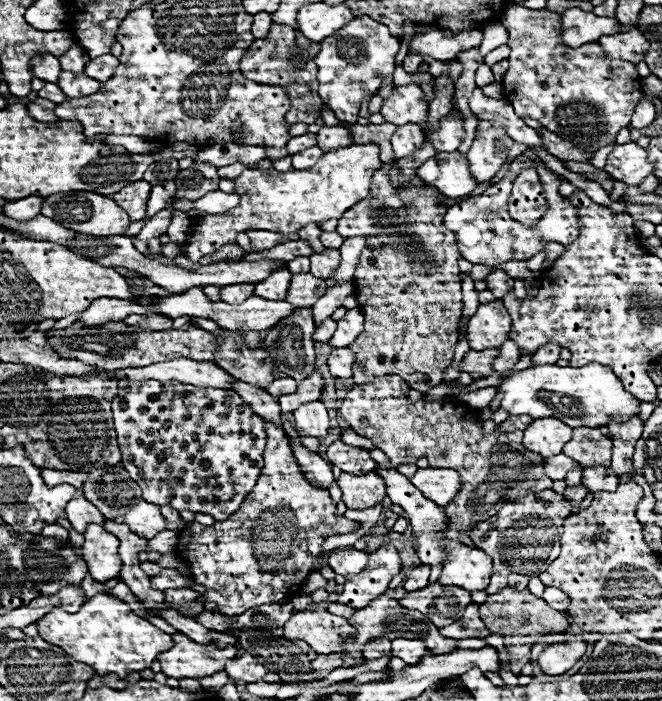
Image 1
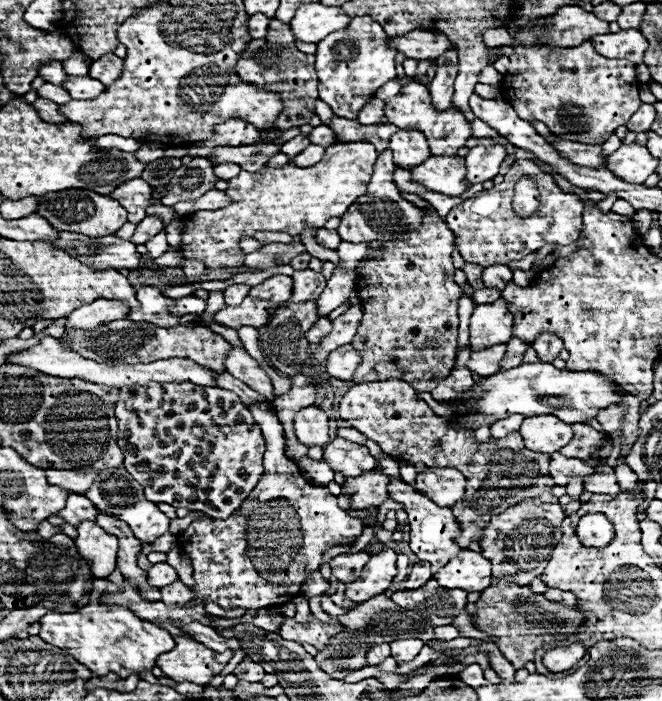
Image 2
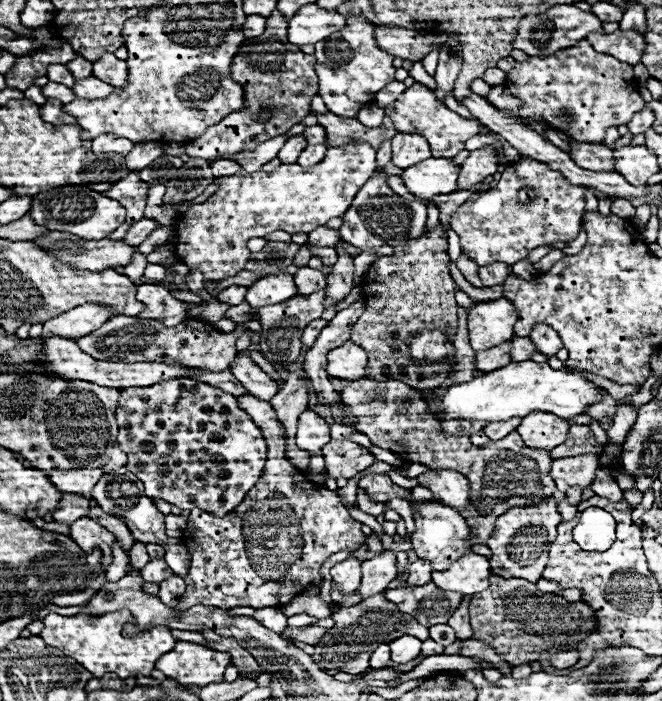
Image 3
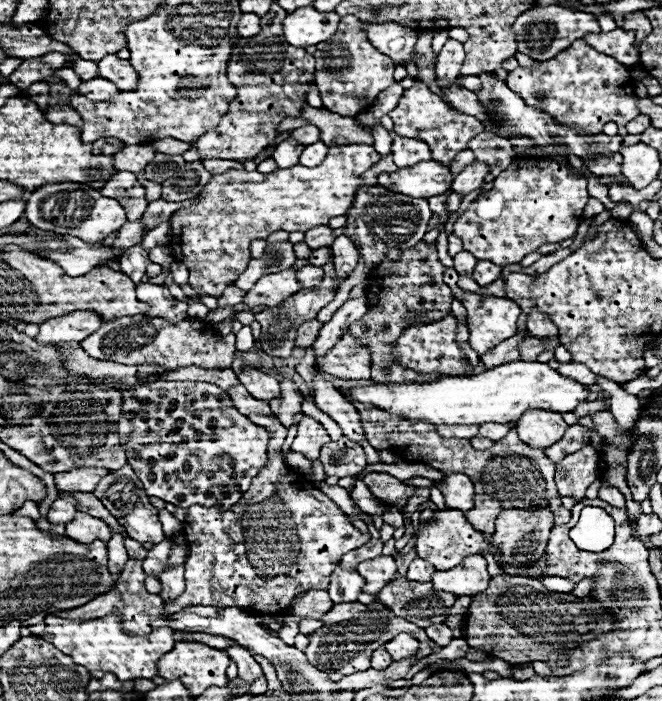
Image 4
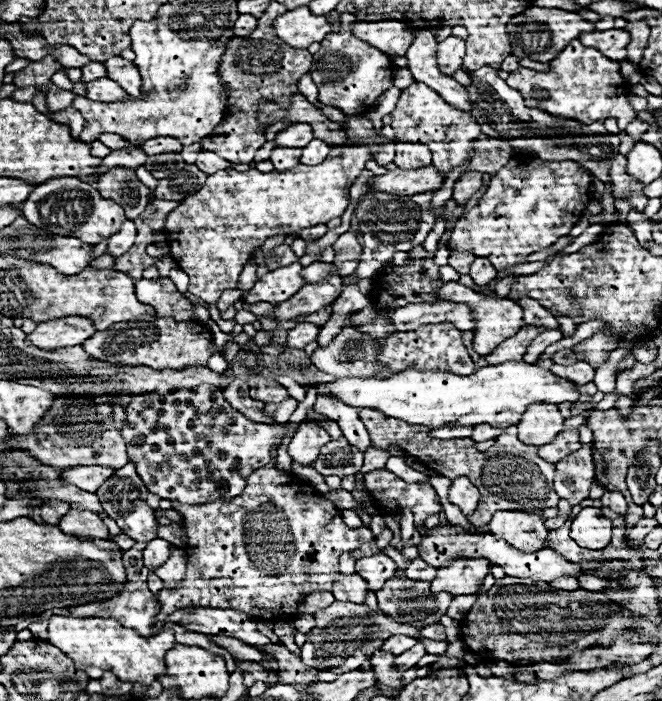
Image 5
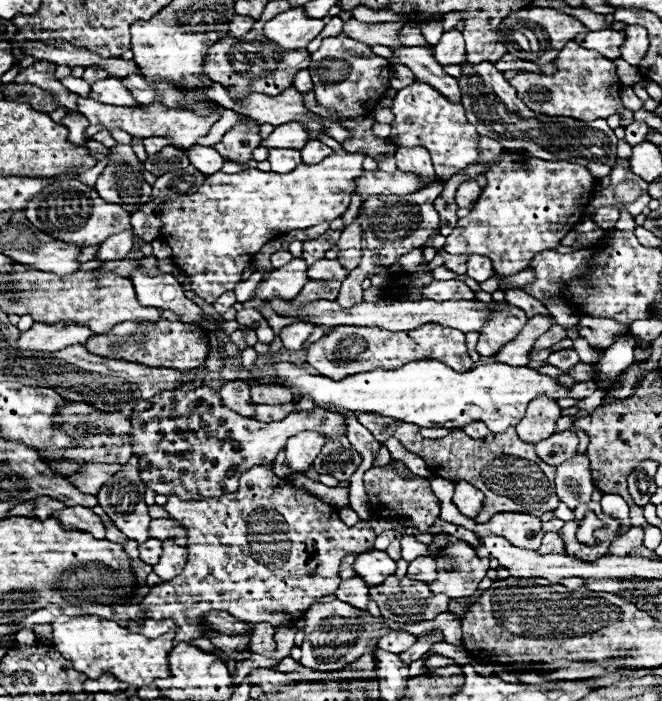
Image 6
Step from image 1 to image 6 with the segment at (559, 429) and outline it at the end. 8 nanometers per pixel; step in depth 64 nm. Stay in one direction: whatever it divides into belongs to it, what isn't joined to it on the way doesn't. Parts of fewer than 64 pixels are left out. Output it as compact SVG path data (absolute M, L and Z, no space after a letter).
M538 396L528 404L526 416L516 426L518 436L524 442L536 444L542 438L548 438L554 434L556 422L560 418L560 406L550 396Z

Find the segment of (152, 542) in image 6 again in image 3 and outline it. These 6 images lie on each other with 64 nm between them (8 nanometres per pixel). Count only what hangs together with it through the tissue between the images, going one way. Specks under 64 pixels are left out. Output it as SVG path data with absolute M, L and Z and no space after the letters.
M154 558L154 560L150 560L150 562L140 570L140 574L142 574L142 578L144 578L146 582L156 582L156 584L160 584L164 578L168 578L168 574L172 574L172 570L168 568L168 564L166 564L164 558Z

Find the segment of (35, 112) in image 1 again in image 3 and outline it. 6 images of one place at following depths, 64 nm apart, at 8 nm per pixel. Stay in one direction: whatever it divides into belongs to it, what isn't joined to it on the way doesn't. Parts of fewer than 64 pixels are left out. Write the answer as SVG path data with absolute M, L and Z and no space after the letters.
M48 100L44 106L40 106L40 114L42 114L42 118L46 120L46 122L50 122L50 124L76 124L78 120L74 118L74 116L70 116L70 114L66 114L64 110L62 110L62 102L56 102L56 100Z

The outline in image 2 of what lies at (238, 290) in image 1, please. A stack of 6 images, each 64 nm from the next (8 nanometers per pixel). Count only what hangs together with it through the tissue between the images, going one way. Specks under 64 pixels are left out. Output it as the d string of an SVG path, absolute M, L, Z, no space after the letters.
M234 284L234 286L226 288L226 290L224 290L226 304L228 304L228 306L238 306L238 304L248 296L248 290L250 290L250 286L246 286L246 284Z

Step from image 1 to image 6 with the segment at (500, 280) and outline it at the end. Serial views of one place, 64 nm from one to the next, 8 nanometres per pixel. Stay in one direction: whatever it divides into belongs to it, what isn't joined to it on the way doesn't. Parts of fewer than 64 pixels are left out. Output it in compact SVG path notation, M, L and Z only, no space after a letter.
M478 254L468 256L466 266L468 266L468 272L466 274L470 278L474 278L476 282L484 282L484 280L488 280L494 274L492 272L492 262L488 258L484 258L484 256L478 256Z

